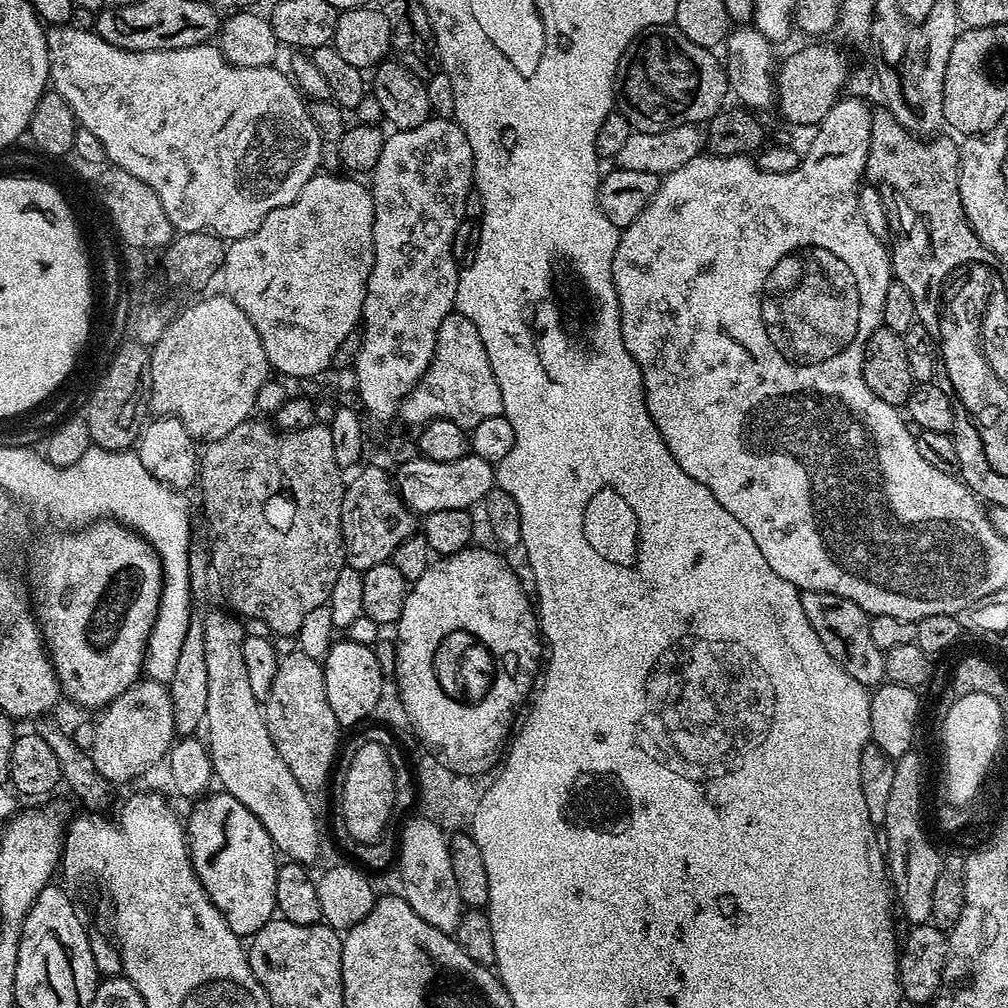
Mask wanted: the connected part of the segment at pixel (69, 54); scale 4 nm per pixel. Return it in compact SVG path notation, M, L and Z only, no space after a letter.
M53 25L47 29L45 36L47 38L48 52L48 72L49 81L53 91L68 103L70 110L75 114L79 127L90 130L102 142L105 147L107 159L113 165L122 170L126 170L130 174L134 174L134 178L138 178L142 182L146 182L146 186L150 186L150 190L154 190L154 194L158 194L158 202L162 202L162 210L166 210L166 218L170 218L173 229L177 233L181 232L212 232L215 236L219 236L225 242L231 242L238 238L246 238L250 234L254 234L258 230L258 226L262 226L262 222L266 218L266 214L270 214L274 210L278 210L282 206L286 206L290 202L294 202L294 198L298 198L298 194L302 190L302 186L306 186L306 182L310 182L310 178L317 175L318 169L321 167L320 162L320 135L312 121L312 114L309 105L306 103L305 97L299 88L287 75L284 76L276 69L276 66L266 68L243 68L242 66L234 66L231 62L220 53L219 47L215 43L195 44L189 48L179 48L178 50L150 50L149 52L131 52L130 50L122 50L118 46L114 46L110 42L106 42L91 27L88 28L72 28L71 25Z

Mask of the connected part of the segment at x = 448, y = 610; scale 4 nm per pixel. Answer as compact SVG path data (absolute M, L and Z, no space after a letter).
M469 546L458 554L437 559L436 564L430 566L430 570L426 570L426 574L422 574L422 578L411 581L408 597L402 606L402 614L394 625L397 654L397 670L394 679L400 688L402 705L406 706L406 712L412 715L414 726L422 734L422 739L428 740L428 745L436 747L438 754L444 755L446 763L452 764L454 769L464 769L465 772L488 774L497 767L494 750L505 748L501 746L500 739L506 744L509 743L509 734L513 731L512 719L515 718L520 703L524 699L526 699L525 701L529 699L542 668L542 633L537 609L534 607L533 601L532 604L528 601L528 596L524 593L524 584L516 577L515 570L498 553L499 551L483 546Z

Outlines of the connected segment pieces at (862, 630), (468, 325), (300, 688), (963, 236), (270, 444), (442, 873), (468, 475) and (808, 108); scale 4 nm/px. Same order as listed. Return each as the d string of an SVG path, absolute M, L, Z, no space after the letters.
M801 592L802 610L806 610L806 618L810 626L814 626L814 634L818 634L818 642L826 646L826 654L838 662L854 682L872 690L885 683L884 653L874 646L872 621L866 610L858 606L858 602L850 602L850 598L838 598L838 594L825 592Z
M453 310L442 326L438 326L434 358L426 374L400 403L399 419L415 426L429 424L431 420L449 420L465 430L471 430L478 426L478 422L499 416L503 411L502 390L498 390L494 370L490 370L486 346L474 322Z
M299 650L289 656L281 656L274 674L274 686L262 701L262 709L270 738L290 774L294 774L298 786L302 786L306 794L318 791L332 772L342 732L342 725L338 718L334 718L334 710L330 710L330 701L326 699L323 663Z
M873 111L870 150L864 167L867 183L881 195L894 225L896 241L890 244L890 255L895 283L910 290L917 321L929 326L938 320L940 272L951 274L966 264L993 259L964 213L957 141L940 139L916 136L902 127L891 112Z
M249 418L243 420L230 434L217 440L207 441L198 456L198 489L200 500L204 503L204 520L208 523L208 536L211 551L211 571L215 579L220 579L220 588L228 599L228 604L233 613L241 617L262 618L266 626L277 636L296 636L306 614L327 605L330 590L334 590L334 582L338 573L346 567L344 559L344 539L342 538L342 502L346 480L343 480L342 469L334 458L334 438L331 427L327 423L312 423L309 428L299 428L293 432L281 432L279 428L268 424L264 420Z
M421 814L414 815L413 820L408 820L404 824L404 829L400 832L400 856L398 852L398 864L400 860L400 884L402 895L406 903L422 918L422 922L430 922L434 930L442 930L449 934L455 933L460 915L466 911L463 902L458 894L458 885L454 883L454 869L450 866L450 850L448 849L449 837L445 829L440 827L430 818Z
M469 452L457 462L434 462L423 458L415 458L399 465L396 473L396 485L405 504L412 511L428 515L434 510L466 509L470 510L475 504L481 503L484 496L492 487L495 487L495 465L486 462L484 458Z
M808 42L801 52L779 61L775 69L775 107L792 124L818 126L841 99L850 75L848 60L832 44Z

